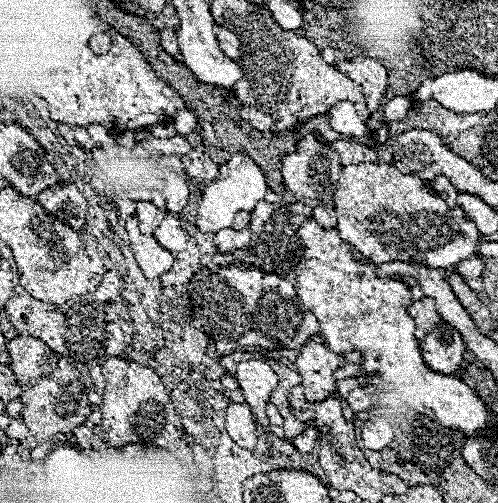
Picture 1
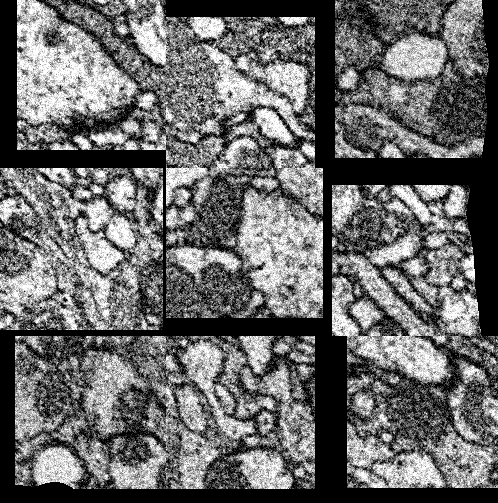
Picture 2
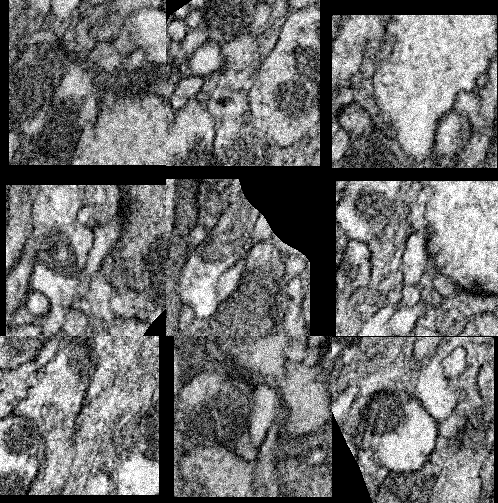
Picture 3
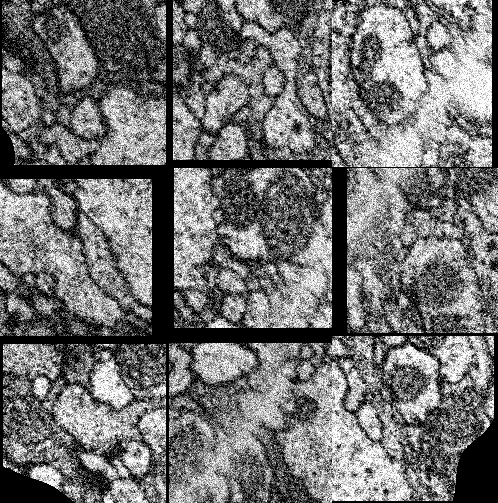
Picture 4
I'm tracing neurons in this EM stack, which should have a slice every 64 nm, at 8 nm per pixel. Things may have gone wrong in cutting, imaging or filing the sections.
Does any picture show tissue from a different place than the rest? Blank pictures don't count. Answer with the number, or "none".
none

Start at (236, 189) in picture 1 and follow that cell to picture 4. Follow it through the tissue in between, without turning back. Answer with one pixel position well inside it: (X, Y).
(219, 357)

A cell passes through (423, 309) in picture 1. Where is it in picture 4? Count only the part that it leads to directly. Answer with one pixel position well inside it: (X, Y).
(72, 148)

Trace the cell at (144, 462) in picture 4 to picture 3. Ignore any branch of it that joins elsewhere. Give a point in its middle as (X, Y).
(295, 352)

